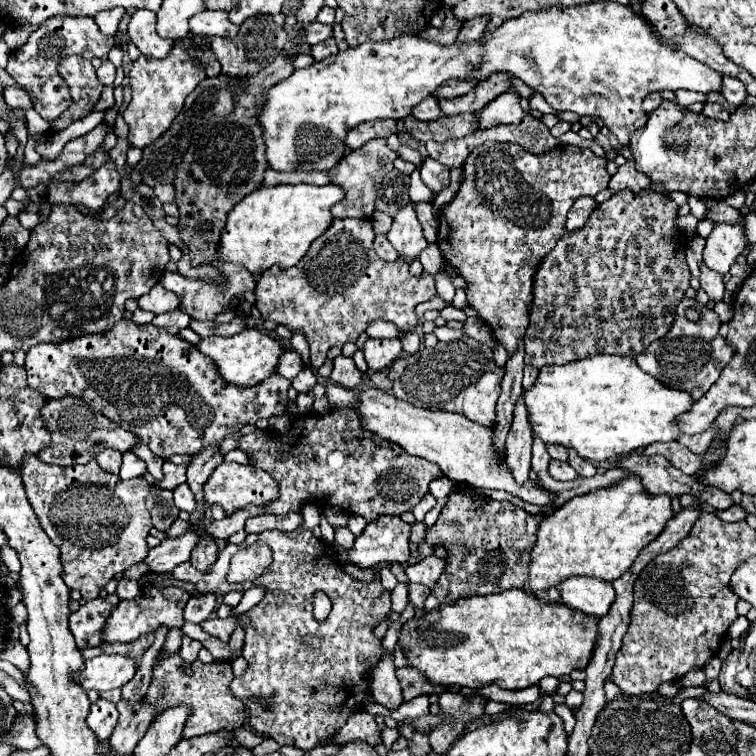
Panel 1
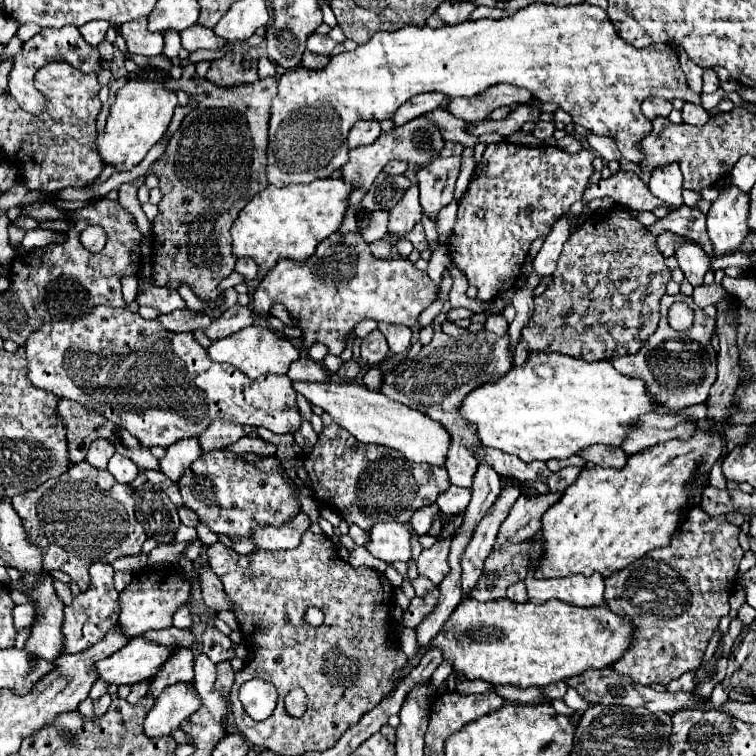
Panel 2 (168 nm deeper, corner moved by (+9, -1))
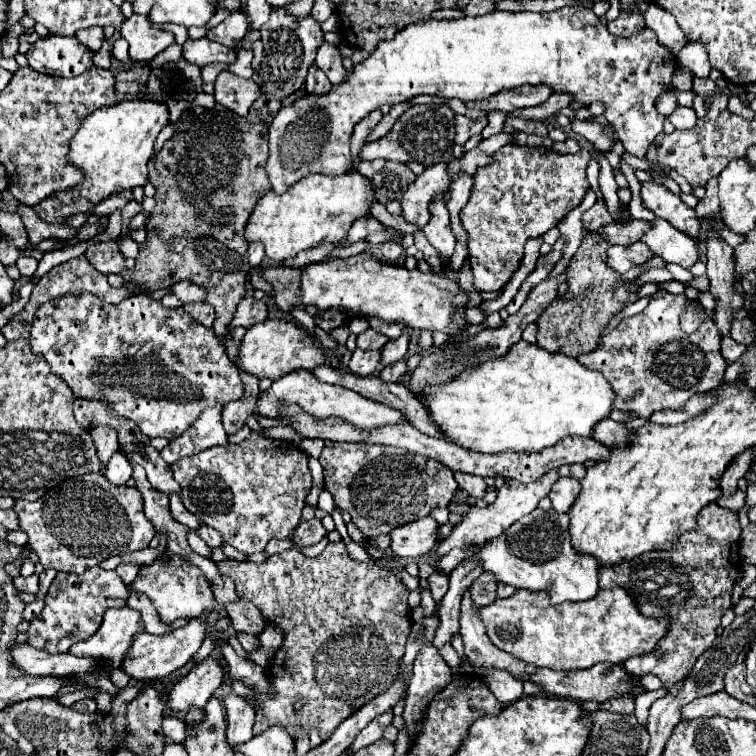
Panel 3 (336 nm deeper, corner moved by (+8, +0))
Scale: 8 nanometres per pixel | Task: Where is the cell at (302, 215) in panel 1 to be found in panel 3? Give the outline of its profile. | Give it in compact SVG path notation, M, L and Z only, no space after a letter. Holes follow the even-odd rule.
M350 171L346 175L328 177L312 175L298 181L288 193L278 195L268 191L258 203L246 225L244 237L250 243L264 243L266 257L274 263L282 263L288 257L304 249L312 249L320 243L338 243L346 237L352 223L362 217L370 217L370 209L376 203L372 179Z

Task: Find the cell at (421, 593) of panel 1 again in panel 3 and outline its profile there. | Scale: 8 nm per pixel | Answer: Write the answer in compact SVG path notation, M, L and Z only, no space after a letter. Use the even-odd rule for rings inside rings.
M434 573L434 575L428 579L428 583L430 583L430 593L432 593L434 601L440 603L442 597L444 597L444 593L448 591L448 577L444 577L444 575L440 575L440 573Z

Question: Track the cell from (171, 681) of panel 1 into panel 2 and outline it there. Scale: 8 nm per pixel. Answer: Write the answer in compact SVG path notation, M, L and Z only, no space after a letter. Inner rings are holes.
M225 660L225 662L219 662L217 664L217 678L215 678L215 690L219 690L219 694L223 698L229 696L229 690L231 690L231 684L233 684L233 668L231 668L231 662Z

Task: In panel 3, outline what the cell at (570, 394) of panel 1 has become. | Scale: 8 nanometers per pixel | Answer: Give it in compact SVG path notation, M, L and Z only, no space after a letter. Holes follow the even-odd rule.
M526 341L512 345L504 357L480 363L472 371L462 371L448 383L426 385L416 397L424 403L432 423L446 435L448 441L478 453L504 453L508 449L518 453L540 451L544 447L552 447L562 437L590 437L594 425L608 417L614 401L614 393L600 373L584 369L584 365L580 365L574 357L548 353Z

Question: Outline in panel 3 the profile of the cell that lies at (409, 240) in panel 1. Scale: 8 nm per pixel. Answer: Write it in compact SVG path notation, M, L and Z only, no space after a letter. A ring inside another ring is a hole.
M436 163L428 167L422 175L416 177L414 183L408 185L402 197L402 215L408 223L416 223L424 227L430 221L428 205L436 195L444 193L450 187L452 179L448 175L446 163Z

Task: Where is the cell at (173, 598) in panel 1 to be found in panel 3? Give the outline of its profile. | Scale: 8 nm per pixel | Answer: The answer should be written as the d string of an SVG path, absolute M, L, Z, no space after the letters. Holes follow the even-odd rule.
M164 551L160 559L156 559L152 565L146 565L140 569L136 581L130 585L130 589L140 591L148 595L148 599L154 603L162 623L172 623L176 619L194 619L202 617L204 613L210 613L214 609L214 593L212 585L204 577L204 573L190 565L186 557Z

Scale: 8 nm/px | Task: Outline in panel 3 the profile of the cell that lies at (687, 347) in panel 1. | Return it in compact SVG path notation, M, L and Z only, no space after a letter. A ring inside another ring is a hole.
M658 291L652 295L650 305L642 313L622 319L618 325L614 325L610 329L610 333L606 333L606 335L612 335L610 345L618 343L616 347L606 349L606 347L602 347L602 339L600 339L600 345L594 351L582 353L580 357L576 357L584 367L596 369L606 377L606 381L612 385L612 389L616 393L616 401L614 401L616 409L632 413L636 417L650 417L654 411L678 409L692 395L716 389L724 381L724 371L726 371L728 363L720 355L720 333L718 333L714 321L710 321L710 319L704 321L696 333L692 333L692 335L684 333L678 325L678 317L686 309L686 303L688 303L688 299L684 295L672 295L672 293Z

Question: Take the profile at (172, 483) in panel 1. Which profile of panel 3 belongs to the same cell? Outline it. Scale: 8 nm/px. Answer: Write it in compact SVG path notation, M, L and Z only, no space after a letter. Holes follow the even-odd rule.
M222 405L206 407L200 417L176 439L172 439L162 451L162 459L172 465L180 457L196 455L208 447L228 443L228 435L222 427Z

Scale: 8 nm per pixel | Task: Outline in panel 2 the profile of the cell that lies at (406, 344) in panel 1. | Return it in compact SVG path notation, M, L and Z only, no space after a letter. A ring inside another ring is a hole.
M379 324L379 330L389 342L389 348L393 354L403 354L411 346L411 330L407 326L399 324Z

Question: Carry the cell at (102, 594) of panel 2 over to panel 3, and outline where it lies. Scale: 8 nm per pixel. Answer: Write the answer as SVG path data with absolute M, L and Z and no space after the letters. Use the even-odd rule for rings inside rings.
M100 567L86 569L84 573L58 573L46 593L46 605L38 617L30 621L28 643L38 649L48 649L52 653L64 653L74 643L86 641L96 633L104 611L108 607L124 605L128 599L128 587L114 571L104 571Z

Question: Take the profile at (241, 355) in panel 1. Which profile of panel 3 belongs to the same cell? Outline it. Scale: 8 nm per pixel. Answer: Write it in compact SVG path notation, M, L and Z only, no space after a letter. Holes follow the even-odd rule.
M266 319L262 323L252 325L244 339L242 347L238 353L238 365L252 373L254 377L268 377L272 381L280 379L284 373L290 373L292 369L308 369L312 371L318 365L324 365L326 355L318 347L314 335L310 335L306 329L292 321L276 321L276 319Z

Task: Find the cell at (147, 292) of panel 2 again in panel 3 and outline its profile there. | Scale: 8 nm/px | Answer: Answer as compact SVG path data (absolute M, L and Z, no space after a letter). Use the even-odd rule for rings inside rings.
M180 281L172 285L170 293L178 295L182 303L192 303L192 301L204 301L206 299L206 289L200 285L194 285L192 281Z

